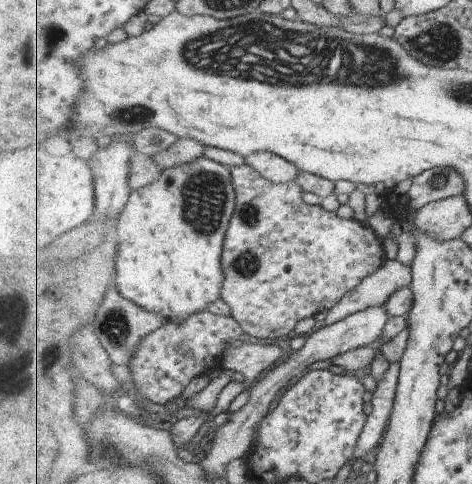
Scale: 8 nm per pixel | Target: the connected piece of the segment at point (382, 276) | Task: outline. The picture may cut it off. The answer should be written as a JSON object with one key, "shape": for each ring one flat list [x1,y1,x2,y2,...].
{"shape":[[387,260,377,274,365,278,357,290,349,292,335,308,329,310,327,318,319,326,332,326,367,308,384,306,397,290,412,286,413,282,411,265]]}

